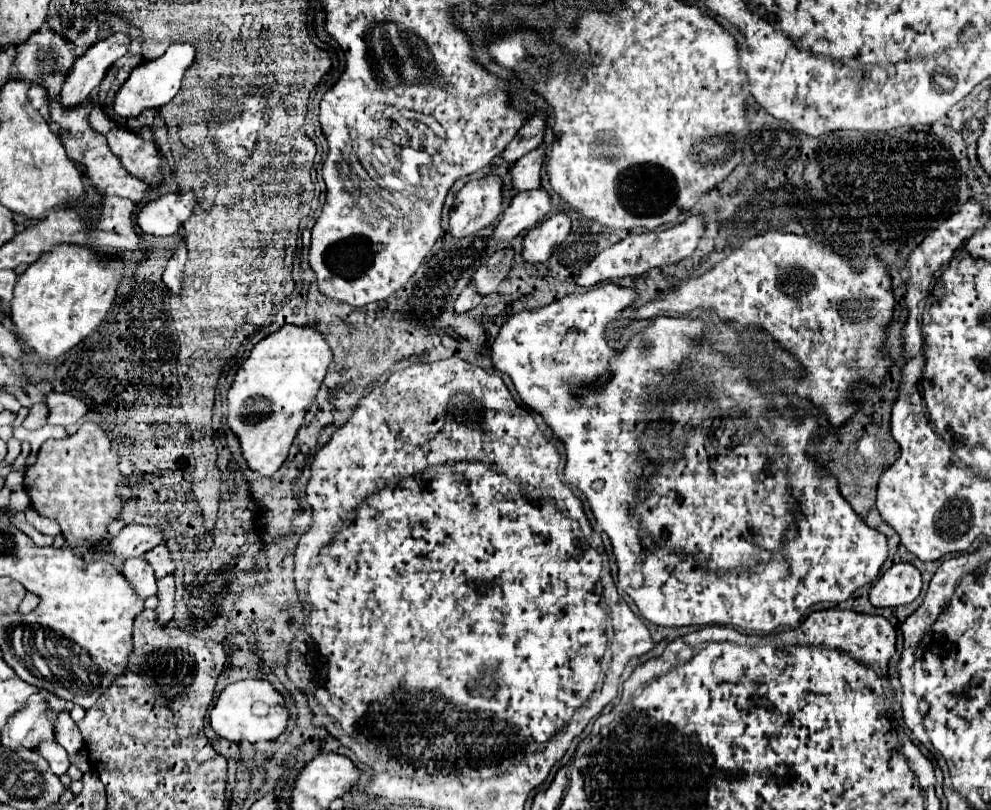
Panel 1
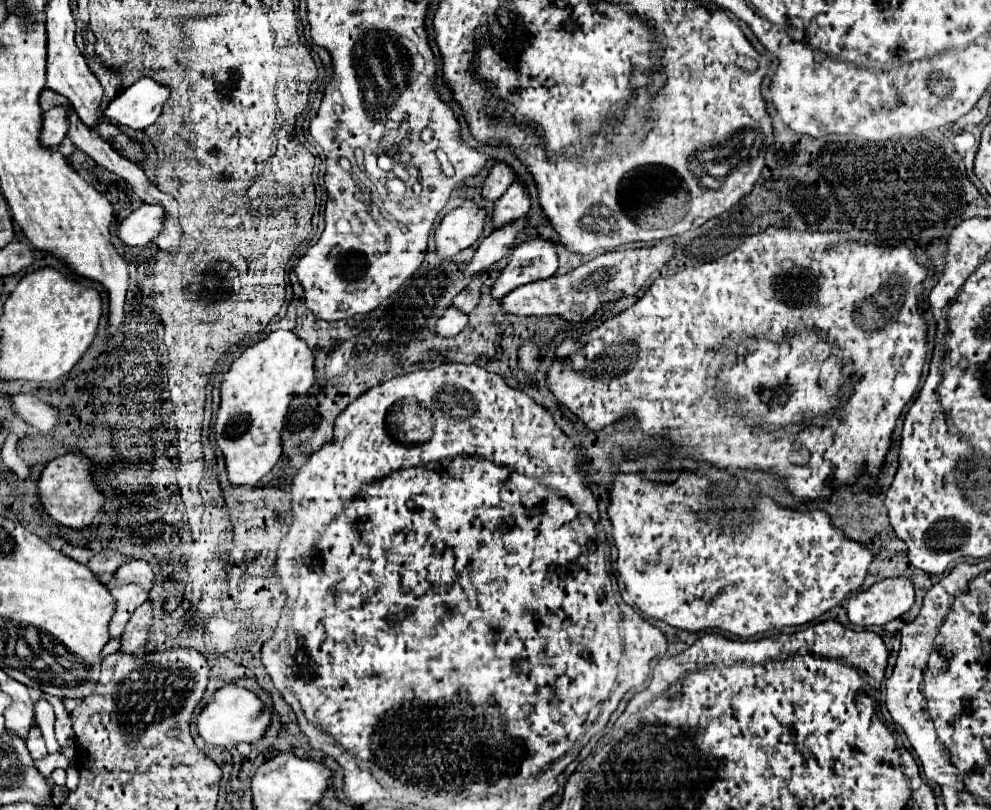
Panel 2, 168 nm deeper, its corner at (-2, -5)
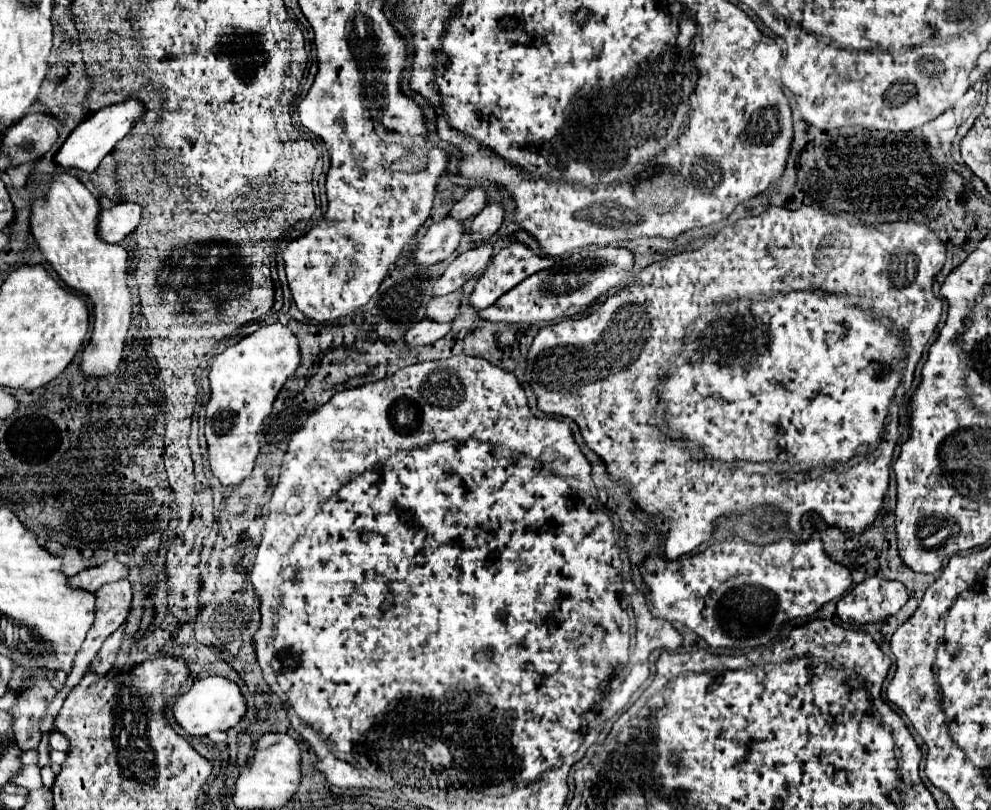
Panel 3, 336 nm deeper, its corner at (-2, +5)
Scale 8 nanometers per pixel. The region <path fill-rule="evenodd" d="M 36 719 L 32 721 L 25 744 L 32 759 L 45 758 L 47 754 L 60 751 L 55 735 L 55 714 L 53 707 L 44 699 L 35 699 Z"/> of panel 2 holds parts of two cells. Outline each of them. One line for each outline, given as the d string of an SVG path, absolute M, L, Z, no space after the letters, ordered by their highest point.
M35 699L36 719L43 734L48 754L60 751L60 746L55 735L55 714L53 707L44 699Z
M37 719L32 721L32 726L29 728L29 733L24 741L32 759L39 760L45 758L48 754L47 746Z

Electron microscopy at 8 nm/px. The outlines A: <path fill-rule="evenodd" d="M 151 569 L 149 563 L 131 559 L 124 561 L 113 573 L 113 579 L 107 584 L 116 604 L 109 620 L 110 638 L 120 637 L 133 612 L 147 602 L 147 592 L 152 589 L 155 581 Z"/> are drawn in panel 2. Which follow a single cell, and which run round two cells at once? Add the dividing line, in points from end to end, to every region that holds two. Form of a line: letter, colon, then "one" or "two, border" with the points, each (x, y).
A: two, border (109, 589), (135, 582), (146, 592)

